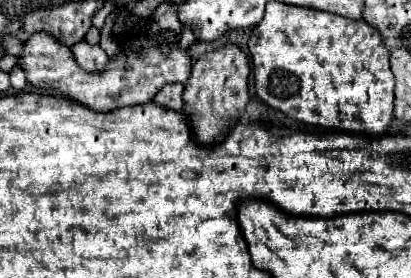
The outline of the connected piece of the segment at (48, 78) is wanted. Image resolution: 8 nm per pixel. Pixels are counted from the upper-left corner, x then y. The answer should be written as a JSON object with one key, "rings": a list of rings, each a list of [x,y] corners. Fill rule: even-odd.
{"rings":[[[34,33],[28,41],[24,41],[24,49],[16,61],[16,67],[20,67],[26,73],[28,83],[32,83],[34,87],[52,87],[60,91],[64,97],[78,101],[80,105],[86,105],[94,111],[112,111],[118,107],[144,105],[154,99],[154,93],[158,93],[162,85],[188,81],[192,63],[188,53],[178,49],[176,41],[170,43],[170,55],[164,57],[160,51],[160,45],[154,43],[156,37],[150,37],[148,41],[144,41],[140,53],[132,47],[136,39],[138,35],[128,37],[124,43],[120,43],[120,49],[122,49],[120,55],[108,61],[102,73],[86,73],[74,61],[70,49],[66,49],[46,33]]]}

